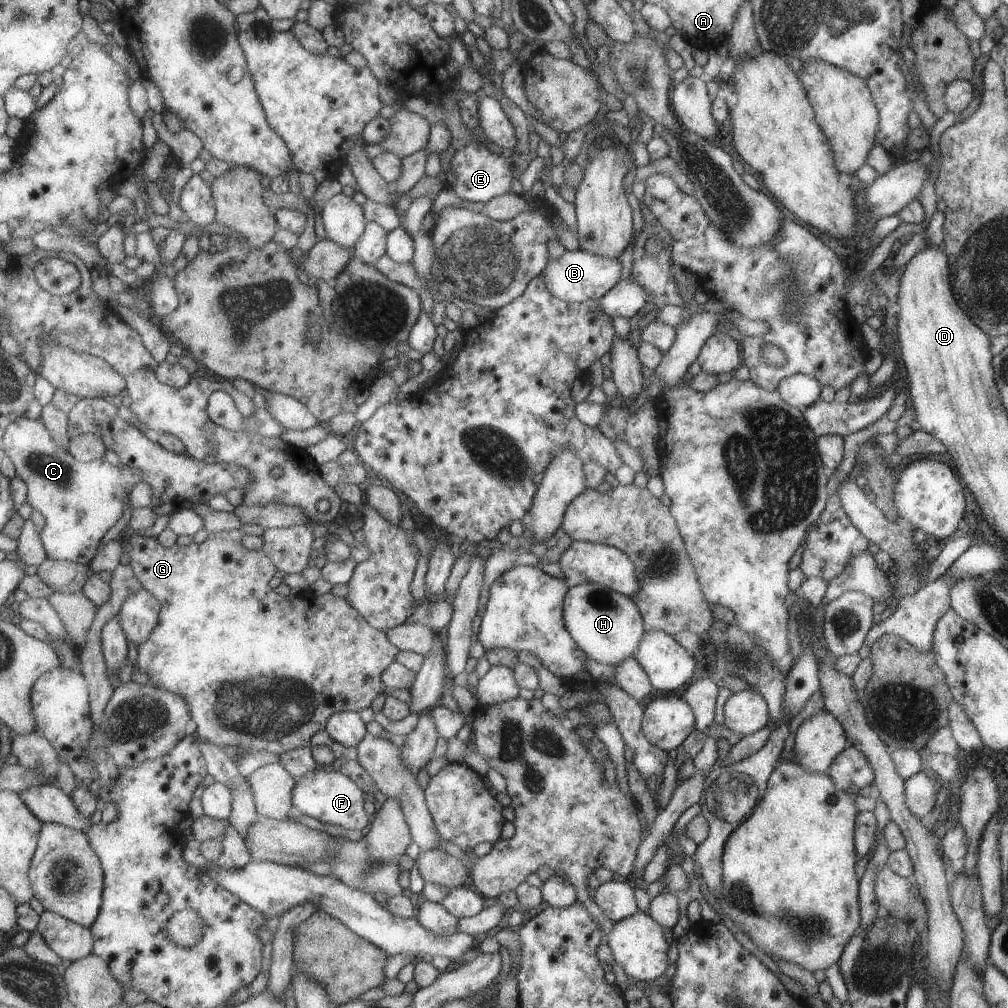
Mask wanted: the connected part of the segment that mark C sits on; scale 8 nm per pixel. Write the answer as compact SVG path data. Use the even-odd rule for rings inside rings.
M41 417L13 422L1 444L13 460L17 475L27 484L28 504L45 516L46 528L40 532L40 539L47 557L90 565L109 530L123 518L125 496L134 484L142 482L141 475L130 467L115 468L105 460L77 460L53 440Z

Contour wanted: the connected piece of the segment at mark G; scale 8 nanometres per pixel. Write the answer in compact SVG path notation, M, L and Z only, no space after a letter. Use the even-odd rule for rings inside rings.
M234 529L223 532L211 532L208 533L208 537L201 544L191 543L189 546L175 546L175 547L165 547L156 537L144 537L139 534L134 534L129 540L127 540L127 548L129 548L129 558L130 565L132 566L135 575L141 580L141 583L144 585L144 588L147 588L149 592L153 592L153 596L157 596L157 600L160 601L161 604L161 612L160 612L160 620L159 624L157 624L157 628L147 636L147 640L143 642L143 644L139 644L137 649L137 657L133 662L133 666L135 671L145 672L148 676L148 682L155 684L155 686L159 686L159 688L165 688L165 690L169 690L169 692L173 692L173 694L177 694L177 696L183 696L187 702L185 704L189 704L189 710L191 710L192 718L193 718L193 729L196 730L203 738L206 738L210 743L216 744L219 747L223 747L225 752L230 755L233 754L232 748L235 746L240 746L244 748L248 748L245 752L243 752L243 757L245 757L250 752L255 752L258 750L265 750L267 752L283 755L290 750L301 748L311 744L312 738L319 732L325 731L328 720L335 715L337 712L346 712L346 711L356 711L360 712L365 708L370 708L371 704L375 701L375 698L383 697L385 693L383 692L384 688L387 686L385 682L383 682L383 675L385 671L388 670L389 666L396 662L396 657L400 655L400 649L396 648L392 641L389 639L388 634L385 631L378 630L374 628L361 614L353 608L351 602L347 600L347 597L341 598L335 596L332 592L329 592L322 596L317 596L317 598L313 598L313 600L307 600L305 597L301 595L295 596L292 594L291 596L283 596L280 593L277 593L275 589L271 588L268 584L269 578L275 576L277 574L277 566L273 564L273 560L265 554L263 551L249 551L244 546L243 542L243 533L241 529Z

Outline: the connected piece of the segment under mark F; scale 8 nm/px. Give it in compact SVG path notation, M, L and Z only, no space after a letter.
M325 768L309 772L308 775L299 777L296 781L296 787L293 789L293 802L302 813L318 821L336 824L351 830L363 830L372 823L365 810L365 801L370 797L347 775Z

